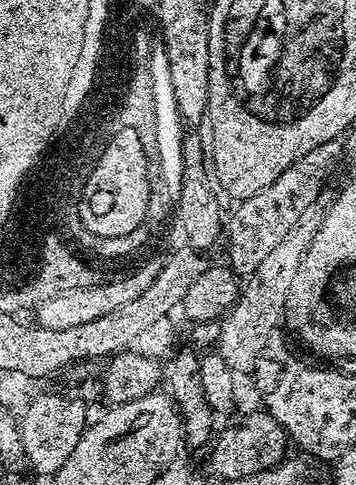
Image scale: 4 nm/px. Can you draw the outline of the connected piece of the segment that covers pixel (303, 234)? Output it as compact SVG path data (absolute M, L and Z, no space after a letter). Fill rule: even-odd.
M310 222L298 224L290 234L273 250L273 254L261 261L261 266L253 275L246 277L239 294L239 303L223 317L219 325L219 342L217 351L221 358L236 374L250 373L261 358L265 346L276 335L275 327L281 324L287 311L289 290L293 286L293 278L297 278L297 270L301 266L301 258L315 236L316 225Z

